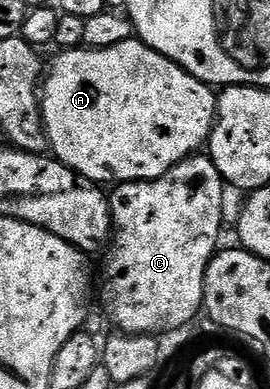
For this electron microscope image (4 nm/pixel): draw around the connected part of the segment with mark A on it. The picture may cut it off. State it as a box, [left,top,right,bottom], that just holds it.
[39,37,217,184]

